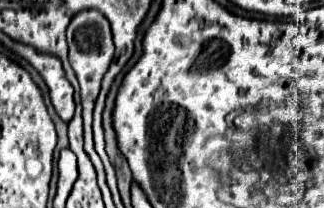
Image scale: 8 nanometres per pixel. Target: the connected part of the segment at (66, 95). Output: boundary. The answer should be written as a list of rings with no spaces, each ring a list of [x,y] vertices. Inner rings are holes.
[[[43,63],[43,71],[41,71],[47,87],[49,87],[49,97],[51,103],[57,111],[57,115],[63,121],[71,121],[71,111],[73,111],[73,87],[71,83],[65,79],[65,71],[63,69],[51,69],[51,73],[47,75],[47,67]]]

